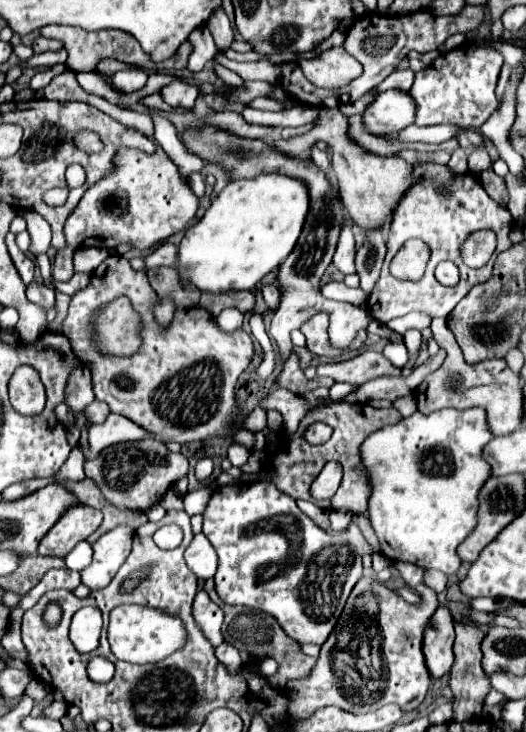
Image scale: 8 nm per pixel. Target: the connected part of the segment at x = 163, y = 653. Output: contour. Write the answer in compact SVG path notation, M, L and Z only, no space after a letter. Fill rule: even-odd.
M136 604L115 607L109 615L108 642L118 660L132 664L154 664L174 654L186 644L186 630L180 618L170 618L158 610Z

